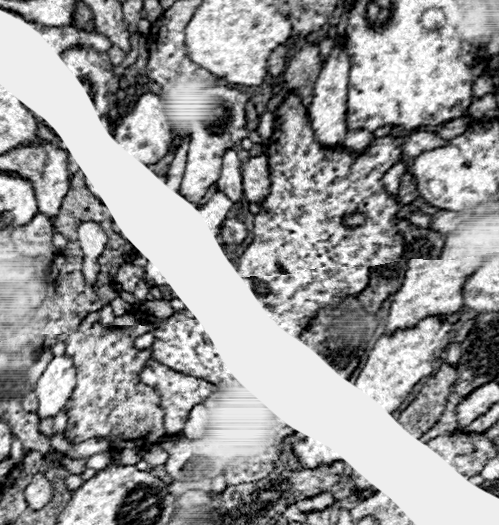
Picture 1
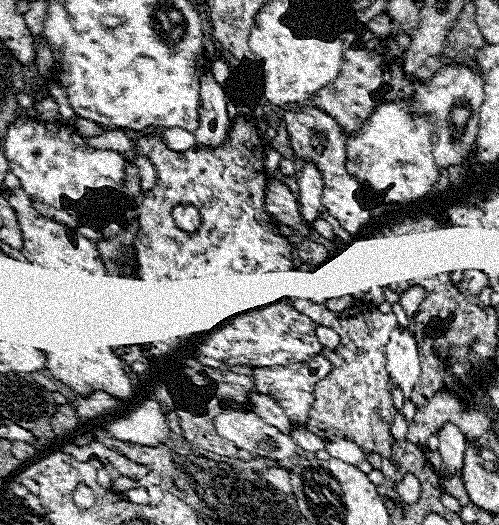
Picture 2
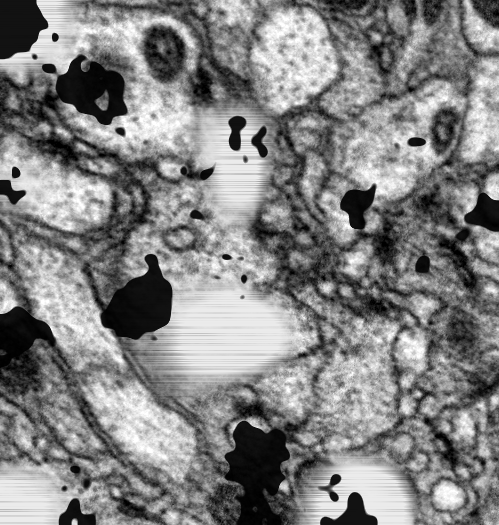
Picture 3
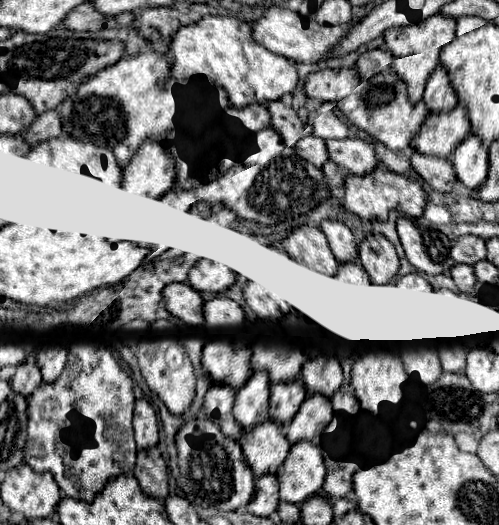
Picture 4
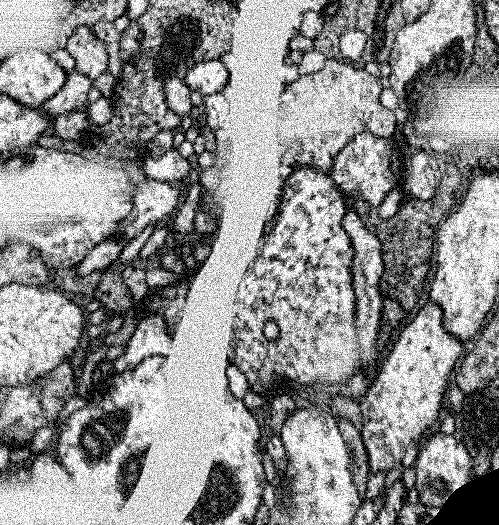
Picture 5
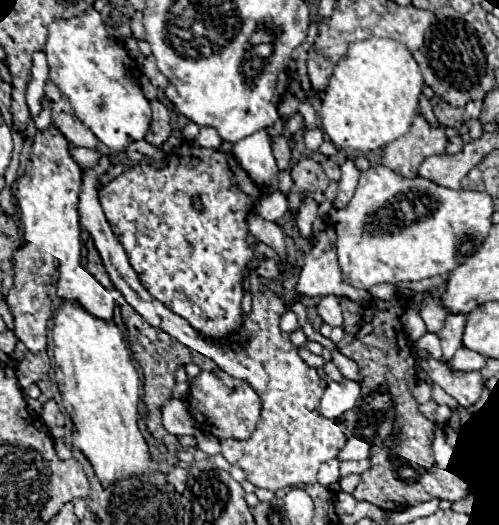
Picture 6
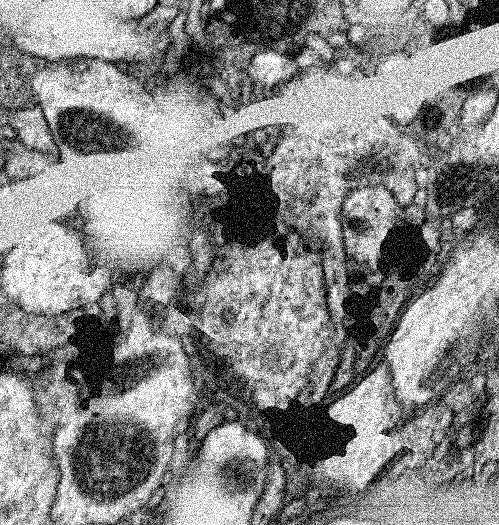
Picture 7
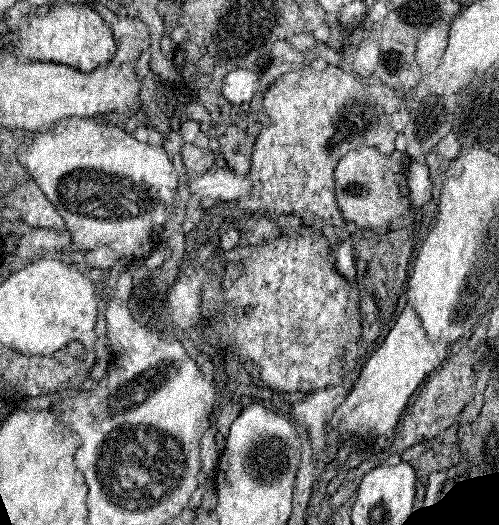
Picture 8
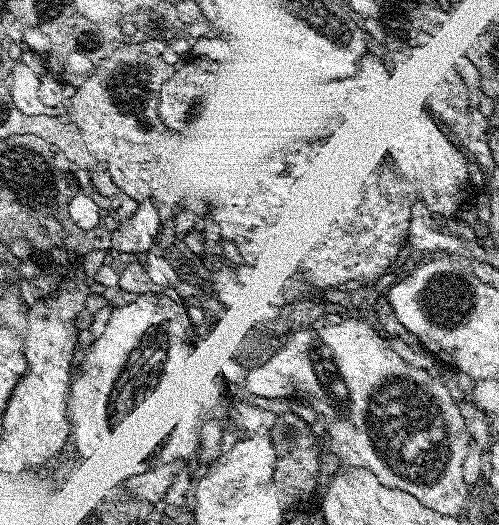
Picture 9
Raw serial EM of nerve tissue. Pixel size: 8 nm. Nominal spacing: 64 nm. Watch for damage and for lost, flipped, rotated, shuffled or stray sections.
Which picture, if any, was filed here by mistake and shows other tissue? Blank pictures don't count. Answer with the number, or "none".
4

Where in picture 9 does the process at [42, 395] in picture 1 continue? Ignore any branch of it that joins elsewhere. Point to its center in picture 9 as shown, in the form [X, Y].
[83, 211]

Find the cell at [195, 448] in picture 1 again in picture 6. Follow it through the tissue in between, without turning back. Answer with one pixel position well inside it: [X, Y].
[178, 421]

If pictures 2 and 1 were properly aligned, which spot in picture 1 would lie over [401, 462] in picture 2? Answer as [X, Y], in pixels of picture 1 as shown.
[48, 468]

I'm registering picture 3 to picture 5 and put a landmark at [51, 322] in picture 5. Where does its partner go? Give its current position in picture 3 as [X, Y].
[282, 87]

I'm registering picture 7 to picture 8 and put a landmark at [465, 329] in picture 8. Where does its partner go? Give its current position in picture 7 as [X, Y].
[435, 394]

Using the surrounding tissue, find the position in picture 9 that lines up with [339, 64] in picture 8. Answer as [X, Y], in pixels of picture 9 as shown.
[73, 89]

